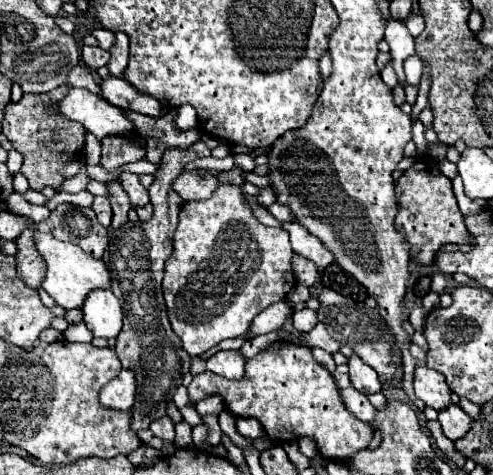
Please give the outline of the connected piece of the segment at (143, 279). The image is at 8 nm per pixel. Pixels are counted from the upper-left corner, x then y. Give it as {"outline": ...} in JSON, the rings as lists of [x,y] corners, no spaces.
{"outline":[[[202,141],[195,142],[186,150],[168,150],[162,158],[162,168],[152,182],[150,200],[154,206],[154,214],[150,220],[132,222],[128,220],[124,226],[110,232],[110,244],[106,248],[108,254],[102,256],[110,278],[112,292],[122,300],[124,308],[124,328],[118,334],[116,354],[124,368],[130,368],[136,376],[136,402],[130,408],[130,430],[140,432],[146,430],[154,420],[160,420],[166,414],[168,402],[174,396],[174,390],[182,382],[184,360],[186,372],[190,370],[190,356],[184,352],[178,336],[170,328],[166,306],[162,298],[162,274],[164,262],[172,254],[172,234],[178,224],[178,212],[184,200],[172,192],[170,180],[174,180],[182,166],[198,158],[211,156],[211,150]]]}

